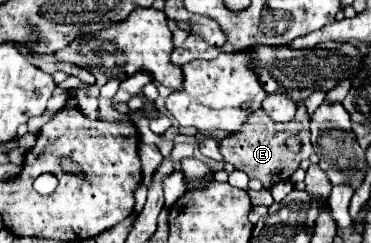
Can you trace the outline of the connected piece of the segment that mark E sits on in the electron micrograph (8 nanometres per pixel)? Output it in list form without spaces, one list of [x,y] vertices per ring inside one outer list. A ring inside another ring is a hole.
[[[259,109],[259,111],[253,111],[251,115],[249,115],[249,119],[243,123],[243,127],[241,127],[241,131],[237,131],[237,133],[233,133],[233,135],[229,135],[227,139],[223,139],[221,143],[219,143],[219,149],[221,149],[221,153],[223,153],[223,159],[225,159],[225,163],[231,163],[235,169],[239,169],[239,171],[243,171],[243,173],[247,173],[249,177],[255,177],[255,179],[259,179],[261,183],[263,183],[263,187],[265,189],[271,189],[273,185],[277,185],[277,183],[281,183],[281,181],[289,181],[289,177],[299,169],[299,163],[303,161],[303,159],[309,159],[309,155],[313,155],[313,145],[311,145],[311,141],[309,141],[309,130],[305,132],[305,137],[302,131],[297,133],[288,133],[283,131],[283,125],[275,125],[269,117],[267,117],[267,113],[263,111],[263,109]],[[296,135],[303,141],[303,149],[301,149],[301,153],[299,155],[295,155],[295,153],[291,153],[287,147],[285,147],[285,139],[287,137]]]

